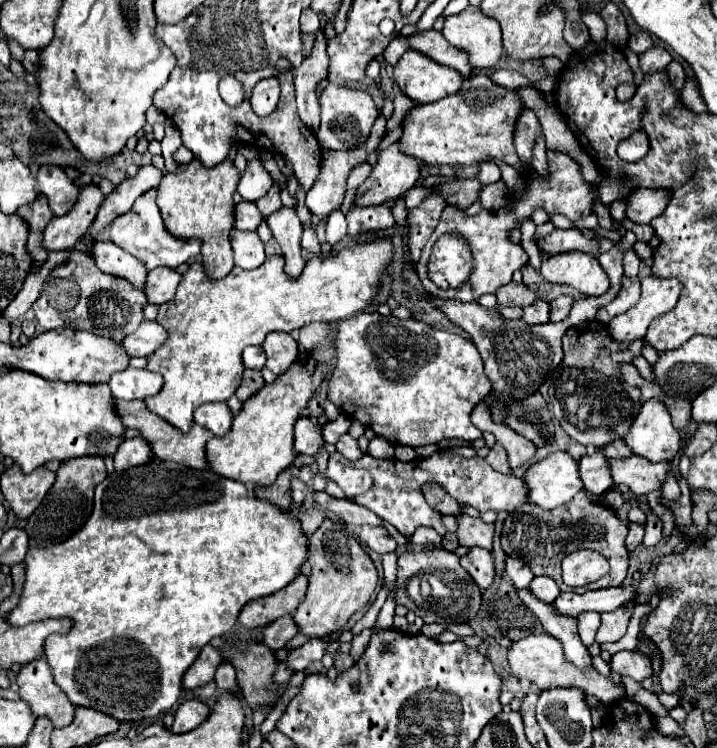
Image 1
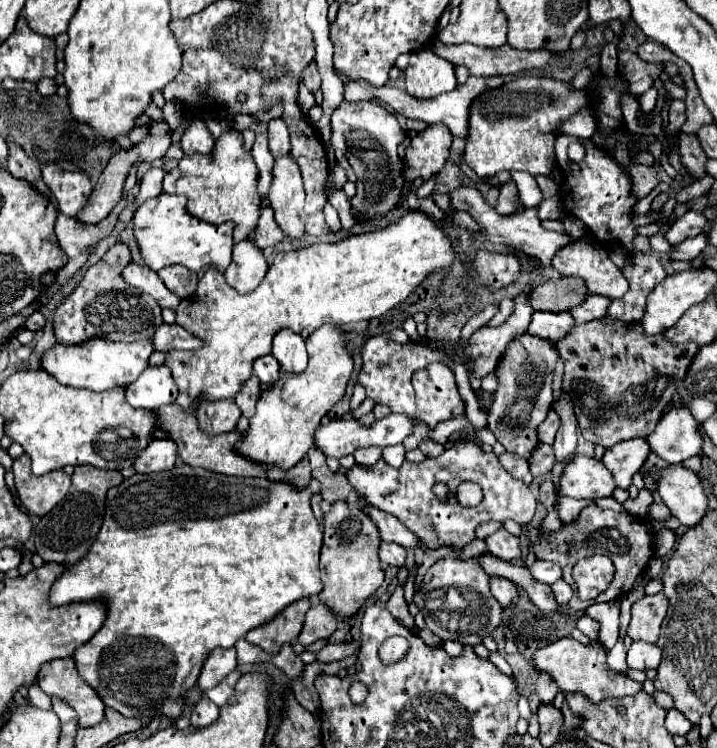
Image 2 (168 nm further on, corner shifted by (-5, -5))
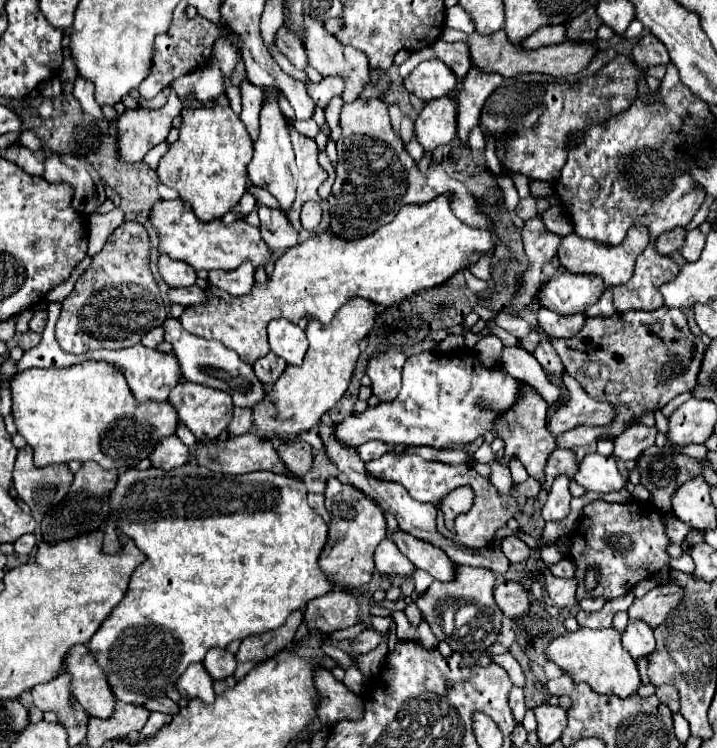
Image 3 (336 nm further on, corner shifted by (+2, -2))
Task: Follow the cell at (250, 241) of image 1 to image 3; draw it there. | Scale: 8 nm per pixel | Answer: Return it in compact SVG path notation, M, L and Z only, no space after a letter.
M250 262L242 264L242 268L236 268L234 272L208 272L208 284L214 288L220 288L228 292L230 296L244 296L254 286L254 268Z

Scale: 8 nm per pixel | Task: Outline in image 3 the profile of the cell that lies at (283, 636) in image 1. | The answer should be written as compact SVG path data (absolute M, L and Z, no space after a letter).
M334 588L332 592L310 600L304 620L310 630L332 634L342 628L350 628L358 622L358 598L350 590Z

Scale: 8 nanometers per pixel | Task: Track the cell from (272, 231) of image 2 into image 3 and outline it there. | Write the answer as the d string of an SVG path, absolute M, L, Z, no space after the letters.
M260 206L258 216L260 216L260 222L262 222L260 224L262 238L266 240L266 244L272 250L286 252L286 250L290 250L292 246L298 244L298 232L288 222L286 212L280 212L280 210L268 208L268 206Z

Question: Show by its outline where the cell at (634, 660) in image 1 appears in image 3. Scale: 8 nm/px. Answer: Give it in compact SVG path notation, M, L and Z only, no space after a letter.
M630 620L624 634L622 634L622 646L634 658L648 656L650 652L654 652L654 646L656 646L654 630L644 620Z

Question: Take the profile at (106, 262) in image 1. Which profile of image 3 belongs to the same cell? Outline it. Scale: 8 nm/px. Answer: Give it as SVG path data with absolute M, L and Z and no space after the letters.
M194 284L194 286L188 286L188 288L172 288L170 290L170 300L174 304L194 306L194 304L206 304L208 302L208 294Z

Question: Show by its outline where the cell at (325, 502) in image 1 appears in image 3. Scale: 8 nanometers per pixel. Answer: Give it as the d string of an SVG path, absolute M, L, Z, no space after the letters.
M406 532L388 534L390 540L394 540L402 554L420 570L428 572L432 578L440 582L454 580L454 568L456 564L446 556L446 552L434 544L428 544L424 540L418 540L414 536L406 536Z

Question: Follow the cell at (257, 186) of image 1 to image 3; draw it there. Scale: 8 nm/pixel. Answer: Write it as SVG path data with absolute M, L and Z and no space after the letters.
M242 80L240 92L242 92L240 118L254 140L254 136L258 136L258 114L260 114L260 106L262 106L262 88L250 84L248 80Z

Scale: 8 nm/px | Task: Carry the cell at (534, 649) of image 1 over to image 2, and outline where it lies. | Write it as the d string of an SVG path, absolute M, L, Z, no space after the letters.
M563 637L547 647L541 647L533 653L533 663L537 667L537 671L551 675L551 679L559 685L559 689L563 693L581 693L585 695L591 703L601 703L605 699L619 699L625 695L635 695L637 691L641 691L641 683L623 677L619 673L613 673L605 661L607 653L603 651L603 647L593 641L591 645L581 645L579 641L575 641L573 637Z

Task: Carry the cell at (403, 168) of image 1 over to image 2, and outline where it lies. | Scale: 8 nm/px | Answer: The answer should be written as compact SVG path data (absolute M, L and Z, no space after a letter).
M429 125L425 131L417 133L403 159L403 179L413 183L415 179L431 179L449 157L451 133L445 125Z

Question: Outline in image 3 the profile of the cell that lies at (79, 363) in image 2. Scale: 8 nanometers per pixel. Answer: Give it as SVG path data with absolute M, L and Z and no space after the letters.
M158 326L158 328L152 328L152 330L142 338L142 344L146 344L148 348L156 348L162 340L164 340L164 328Z

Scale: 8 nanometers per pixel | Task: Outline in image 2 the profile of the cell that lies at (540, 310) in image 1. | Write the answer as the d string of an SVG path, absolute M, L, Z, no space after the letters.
M535 311L527 331L537 337L559 341L571 327L573 327L573 317L567 311L561 311L561 313Z

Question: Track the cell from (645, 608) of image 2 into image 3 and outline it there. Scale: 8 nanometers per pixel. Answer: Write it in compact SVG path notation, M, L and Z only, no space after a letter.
M670 582L664 586L656 586L646 596L636 598L632 602L632 606L628 608L628 616L630 620L636 618L646 620L652 628L656 628L666 620L670 610L674 610L682 600L684 600L684 588L680 588L678 584Z

